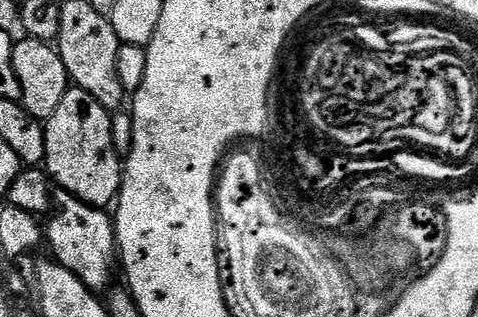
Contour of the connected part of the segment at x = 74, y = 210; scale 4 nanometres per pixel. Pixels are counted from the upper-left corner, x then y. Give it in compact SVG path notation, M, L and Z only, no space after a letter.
M54 190L51 195L51 214L49 224L45 223L43 235L47 247L53 250L52 258L66 267L83 286L94 293L101 293L110 286L109 274L115 267L115 248L117 234L113 231L114 220L105 216L106 212L90 203L79 201L66 191Z

